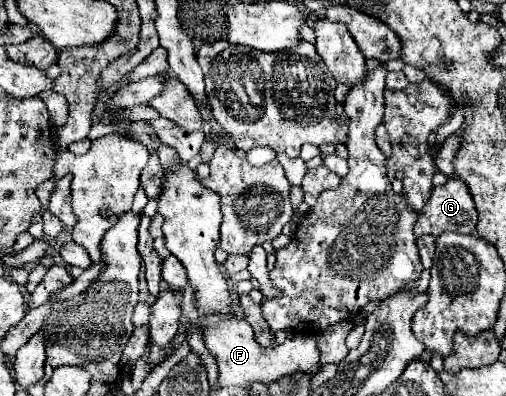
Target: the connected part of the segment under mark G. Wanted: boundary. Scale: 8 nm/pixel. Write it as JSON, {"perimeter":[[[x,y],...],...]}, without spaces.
{"perimeter":[[[446,180],[442,186],[434,186],[424,212],[420,212],[414,234],[434,234],[440,236],[442,232],[458,232],[470,234],[476,228],[478,212],[474,208],[474,200],[468,192],[468,186],[458,180]]]}

